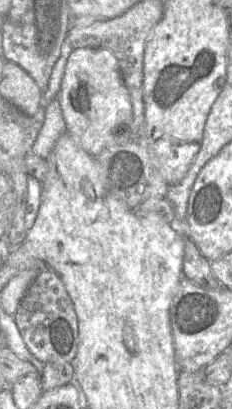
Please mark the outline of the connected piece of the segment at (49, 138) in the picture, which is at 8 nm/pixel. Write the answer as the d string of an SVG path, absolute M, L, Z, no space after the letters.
M58 98L50 101L45 107L45 119L33 144L32 151L46 159L50 156L57 140L67 132L66 123Z

